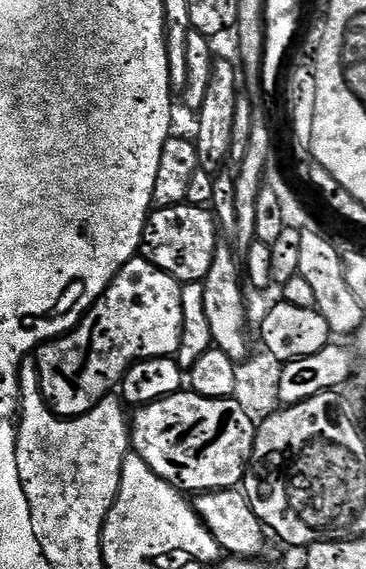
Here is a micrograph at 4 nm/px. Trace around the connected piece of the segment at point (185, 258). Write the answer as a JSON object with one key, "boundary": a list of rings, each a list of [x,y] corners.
{"boundary":[[[186,201],[174,207],[159,207],[150,211],[143,229],[140,258],[163,269],[182,285],[204,281],[211,270],[211,263],[215,261],[215,249],[219,242],[218,221],[214,212],[205,207],[196,207],[193,201]]]}

